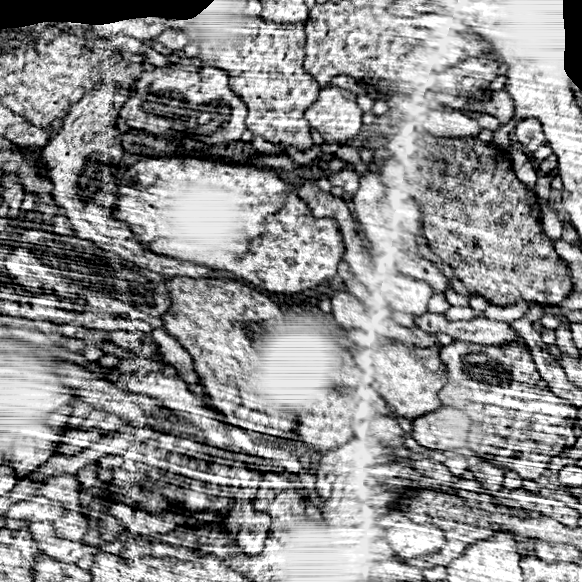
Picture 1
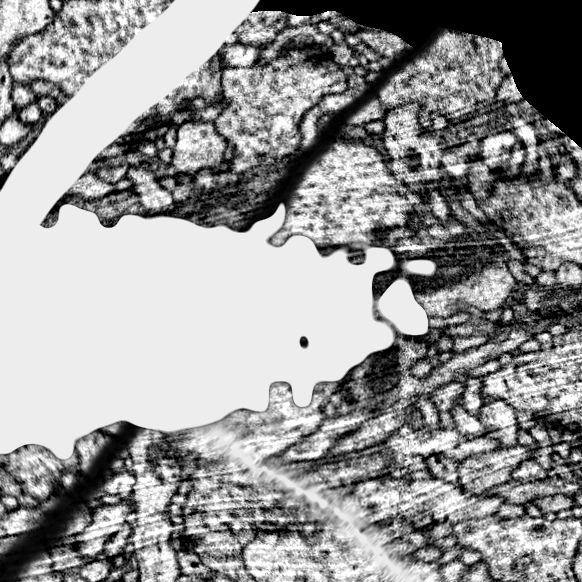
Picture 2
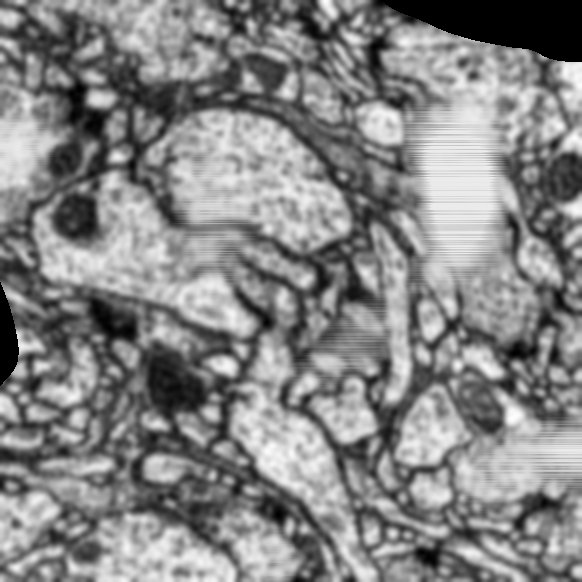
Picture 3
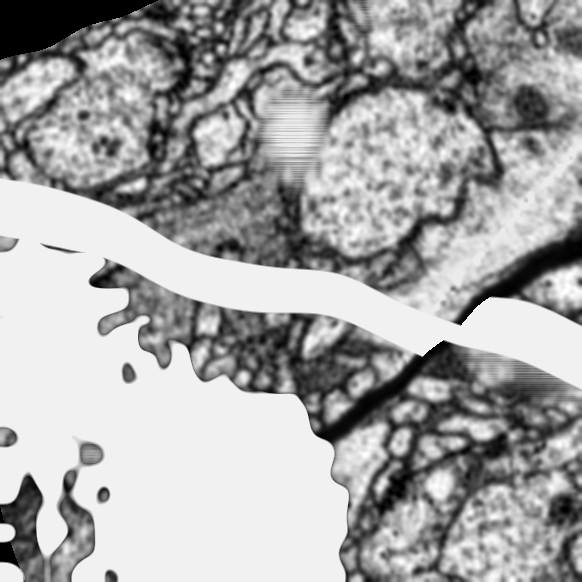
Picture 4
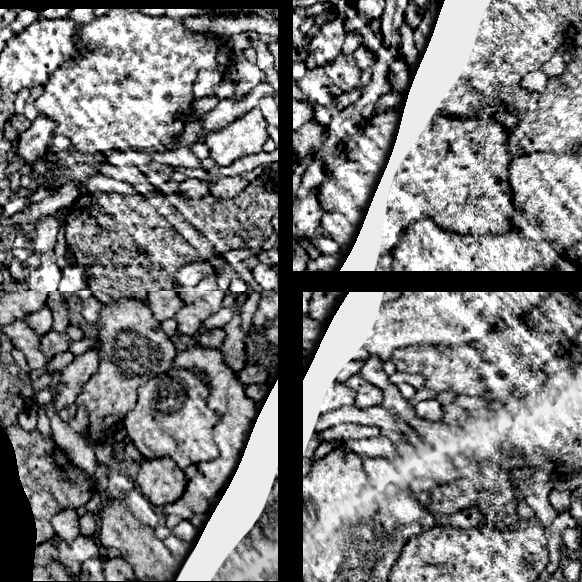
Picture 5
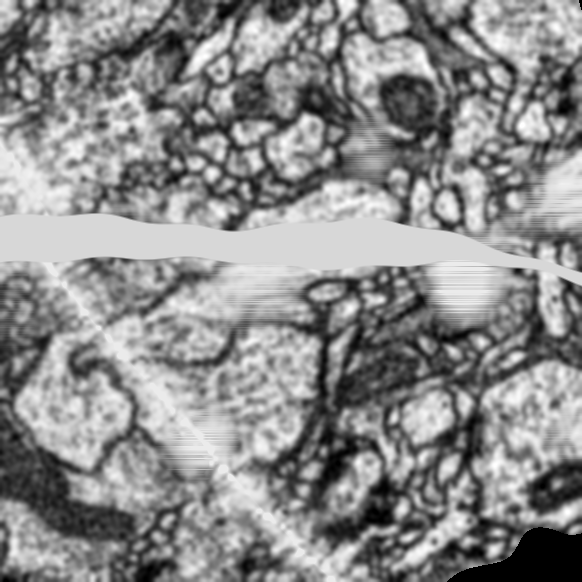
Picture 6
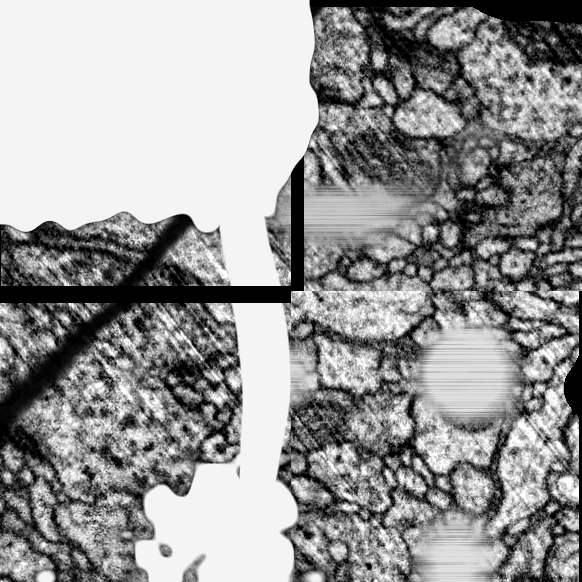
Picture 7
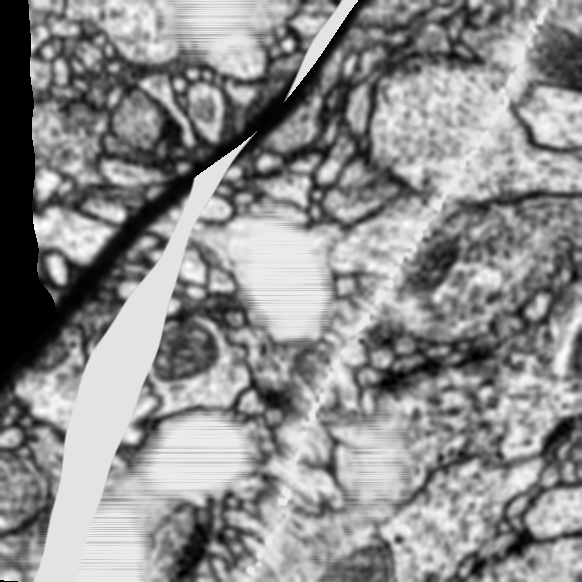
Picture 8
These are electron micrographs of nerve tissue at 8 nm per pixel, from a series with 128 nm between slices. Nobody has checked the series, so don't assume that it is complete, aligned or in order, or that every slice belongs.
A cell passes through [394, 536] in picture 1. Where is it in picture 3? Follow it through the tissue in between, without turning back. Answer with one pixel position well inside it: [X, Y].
[288, 450]

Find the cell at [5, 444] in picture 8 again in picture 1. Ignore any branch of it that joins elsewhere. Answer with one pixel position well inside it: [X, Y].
[572, 475]

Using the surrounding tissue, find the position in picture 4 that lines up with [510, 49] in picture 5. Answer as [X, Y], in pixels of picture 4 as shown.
[419, 0]

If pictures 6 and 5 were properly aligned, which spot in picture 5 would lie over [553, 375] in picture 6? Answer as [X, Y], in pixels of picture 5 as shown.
[83, 136]

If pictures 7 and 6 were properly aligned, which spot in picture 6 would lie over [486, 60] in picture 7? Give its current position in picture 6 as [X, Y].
[500, 466]

